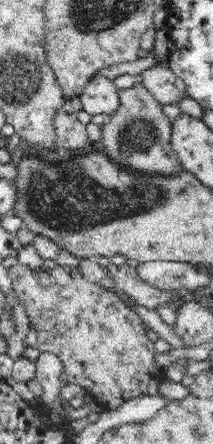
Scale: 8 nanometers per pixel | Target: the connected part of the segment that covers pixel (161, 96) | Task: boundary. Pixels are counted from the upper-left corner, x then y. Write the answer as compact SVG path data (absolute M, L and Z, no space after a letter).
M168 66L150 67L143 70L139 79L160 104L178 104L188 97L185 82Z

